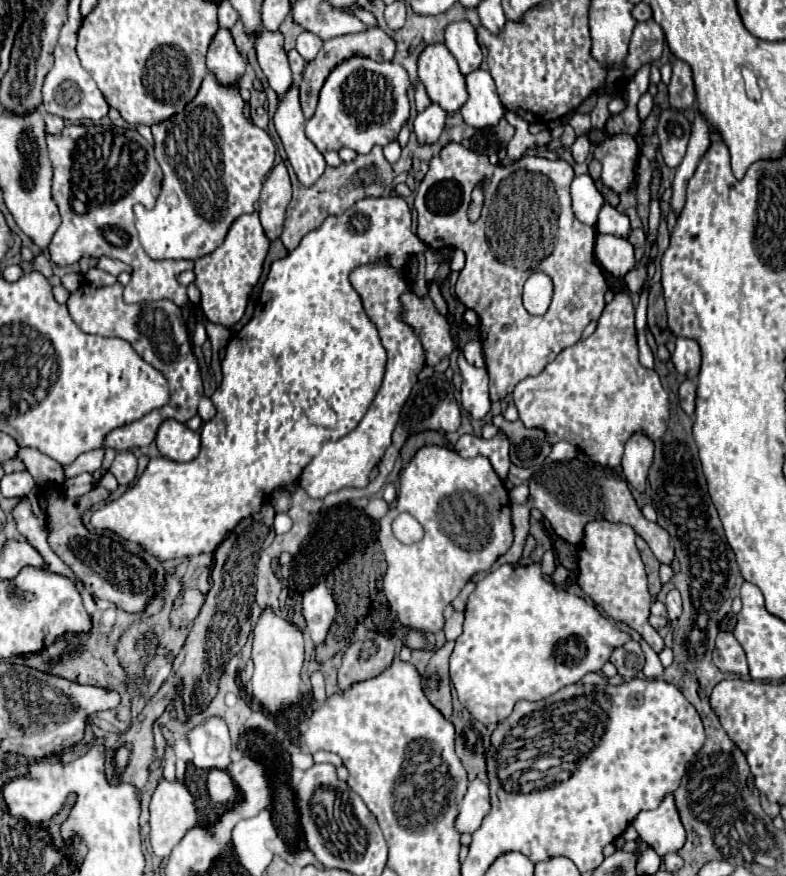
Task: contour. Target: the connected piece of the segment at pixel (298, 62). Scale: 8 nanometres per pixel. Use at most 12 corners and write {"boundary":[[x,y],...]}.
{"boundary":[[296,49],[288,51],[294,77],[300,79],[306,61]]}

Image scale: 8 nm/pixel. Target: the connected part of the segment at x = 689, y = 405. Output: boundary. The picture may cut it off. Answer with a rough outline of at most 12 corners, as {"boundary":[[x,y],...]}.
{"boundary":[[696,383],[680,385],[680,407],[686,415],[694,415]]}

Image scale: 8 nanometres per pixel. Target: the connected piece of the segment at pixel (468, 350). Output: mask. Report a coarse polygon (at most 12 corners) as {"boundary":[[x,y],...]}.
{"boundary":[[470,341],[462,349],[466,361],[484,367],[480,341]]}

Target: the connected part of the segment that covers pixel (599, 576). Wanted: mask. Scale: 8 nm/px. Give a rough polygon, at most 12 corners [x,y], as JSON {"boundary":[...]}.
{"boundary":[[590,521],[578,587],[658,653],[636,531]]}

